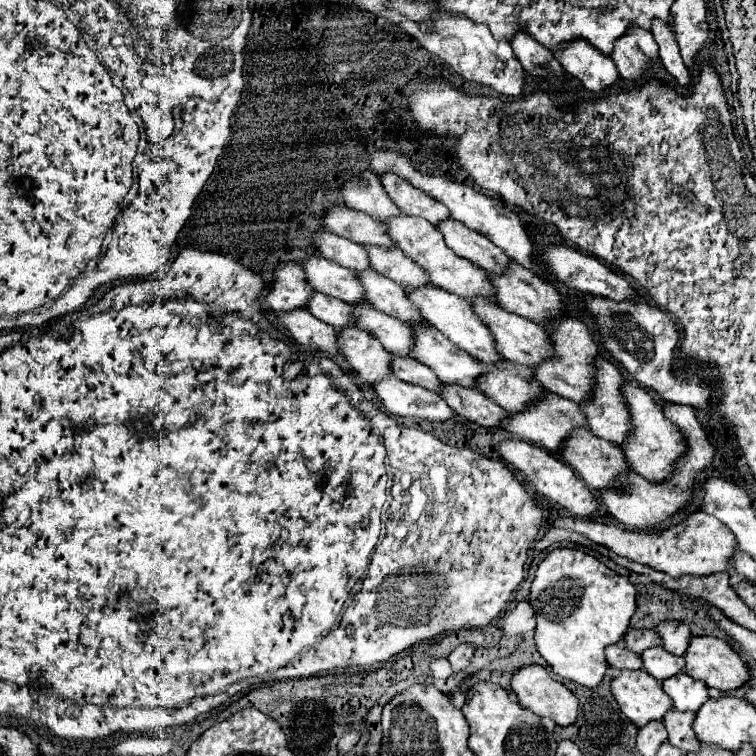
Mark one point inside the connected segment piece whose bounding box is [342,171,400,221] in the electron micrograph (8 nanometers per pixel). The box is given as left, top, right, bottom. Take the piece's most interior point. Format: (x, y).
(370, 198)

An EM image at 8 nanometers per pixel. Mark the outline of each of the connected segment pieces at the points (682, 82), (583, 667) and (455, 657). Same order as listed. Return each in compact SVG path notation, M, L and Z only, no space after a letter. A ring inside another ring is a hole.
M654 21L652 35L660 47L660 59L662 59L662 65L666 67L666 71L676 79L676 83L680 87L688 87L690 85L690 71L686 69L686 65L680 57L680 49L678 49L678 43L672 35L672 29L662 21Z
M554 549L538 565L536 579L532 581L530 605L536 613L536 649L546 659L556 677L574 681L582 687L598 687L608 669L604 649L618 643L630 629L630 619L636 611L636 587L622 575L608 569L598 559L586 555L580 549Z
M460 645L452 651L452 655L448 657L450 665L452 665L452 671L458 673L462 669L466 669L470 665L470 659L474 657L474 647L472 645Z

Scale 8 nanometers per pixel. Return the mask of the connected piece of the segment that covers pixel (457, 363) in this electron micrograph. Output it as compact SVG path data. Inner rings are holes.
M416 325L412 327L412 335L416 341L414 355L418 357L418 361L434 369L442 383L476 387L476 379L486 373L480 361L470 357L466 351L458 349L436 327Z

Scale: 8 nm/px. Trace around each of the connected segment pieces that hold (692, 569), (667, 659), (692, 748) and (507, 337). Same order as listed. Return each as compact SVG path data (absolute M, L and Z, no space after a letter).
M704 511L692 513L684 523L666 529L662 533L650 533L650 531L626 531L610 523L598 523L590 519L558 519L554 527L564 527L568 531L582 533L586 539L590 539L596 545L602 545L610 551L614 551L620 557L626 557L630 561L642 563L646 567L652 567L656 571L668 573L670 577L706 577L712 573L726 573L730 571L730 557L738 551L738 543L734 541L734 535L726 531L726 525L722 525L716 517L706 515Z
M664 647L646 649L642 653L642 659L644 659L644 669L658 681L684 673L684 667L686 667L684 657L676 657L676 655L668 653Z
M670 711L666 713L664 717L664 725L668 729L668 741L670 745L678 747L682 753L698 753L700 749L700 741L698 737L694 737L694 729L692 729L692 723L694 723L694 717L696 713L680 713L680 711Z
M482 297L474 299L474 311L490 327L492 335L496 337L496 349L508 361L518 363L518 365L526 365L526 367L538 367L542 361L548 361L550 357L554 357L554 343L552 343L552 339L536 323L532 323L532 321L528 321L524 317L518 317L514 313L508 313L506 309L498 307L498 305L492 305L490 301L486 301Z

